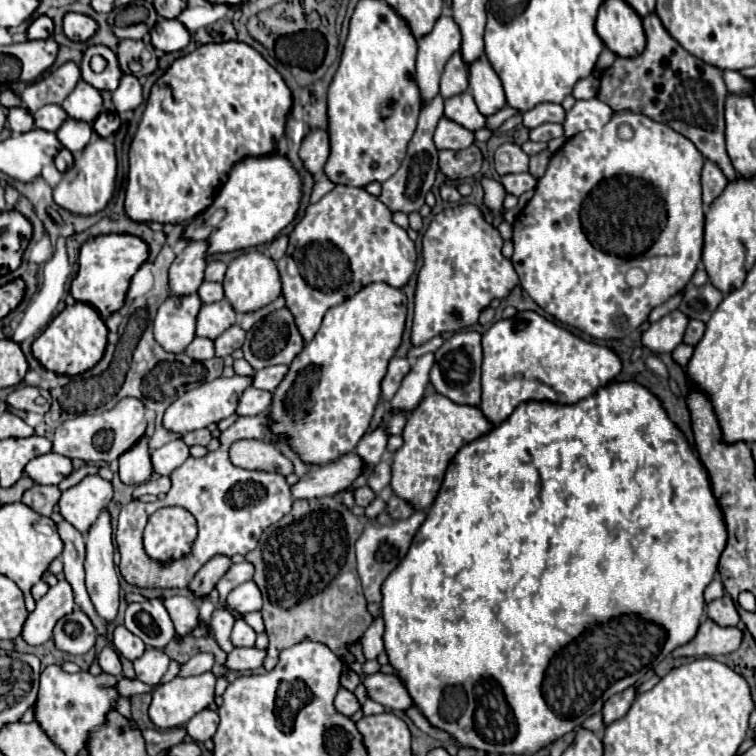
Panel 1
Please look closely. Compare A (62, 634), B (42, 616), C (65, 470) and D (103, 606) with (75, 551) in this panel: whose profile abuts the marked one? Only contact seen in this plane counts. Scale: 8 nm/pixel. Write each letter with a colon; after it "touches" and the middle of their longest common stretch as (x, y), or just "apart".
A: touches (89, 617)
B: touches (72, 590)
C: apart
D: touches (85, 582)

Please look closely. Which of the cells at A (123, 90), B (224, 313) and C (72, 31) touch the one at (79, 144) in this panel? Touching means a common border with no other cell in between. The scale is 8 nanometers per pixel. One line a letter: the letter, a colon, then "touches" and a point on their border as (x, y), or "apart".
A: apart
B: apart
C: apart

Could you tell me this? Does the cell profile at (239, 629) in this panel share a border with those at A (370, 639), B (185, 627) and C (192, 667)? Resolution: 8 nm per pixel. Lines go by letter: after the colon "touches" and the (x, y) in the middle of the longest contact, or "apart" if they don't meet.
A: apart
B: apart
C: apart

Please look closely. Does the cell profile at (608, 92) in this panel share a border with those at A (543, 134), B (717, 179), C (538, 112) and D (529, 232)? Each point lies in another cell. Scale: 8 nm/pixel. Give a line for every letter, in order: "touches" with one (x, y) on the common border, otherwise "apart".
A: apart
B: touches (718, 166)
C: apart
D: touches (668, 126)

